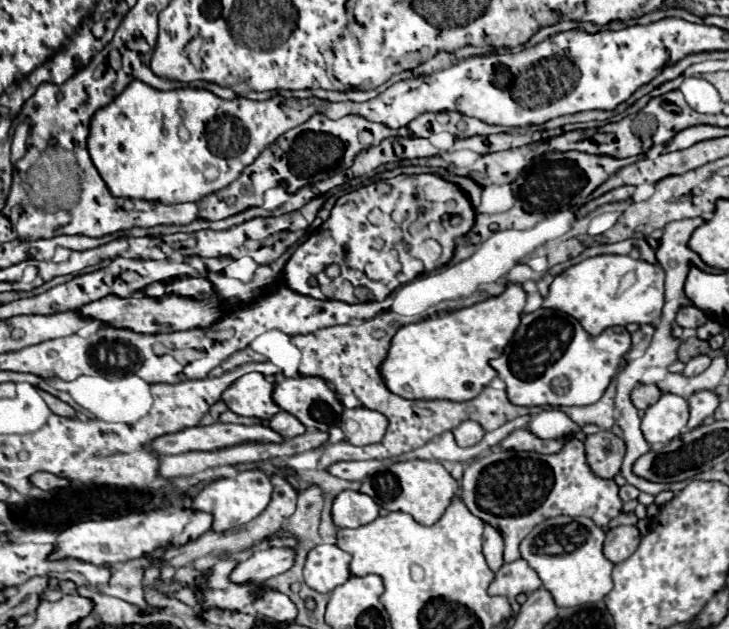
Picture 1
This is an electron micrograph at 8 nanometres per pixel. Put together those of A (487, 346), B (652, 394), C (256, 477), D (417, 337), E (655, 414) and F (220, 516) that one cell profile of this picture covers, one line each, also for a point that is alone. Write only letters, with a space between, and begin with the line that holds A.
A D
B
C F
E

